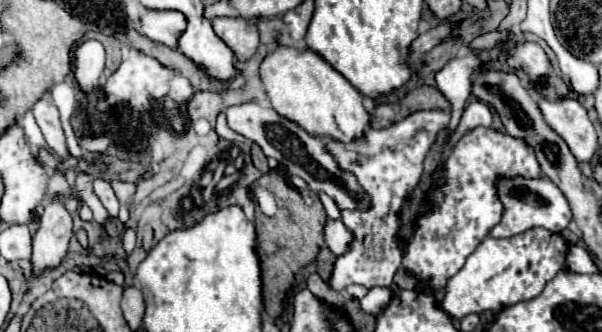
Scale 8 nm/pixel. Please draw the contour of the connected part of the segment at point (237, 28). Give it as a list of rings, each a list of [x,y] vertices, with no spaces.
[[[216,17],[212,19],[214,33],[236,53],[240,61],[250,59],[258,47],[260,33],[258,27],[248,23],[246,19],[230,19],[230,17]]]

